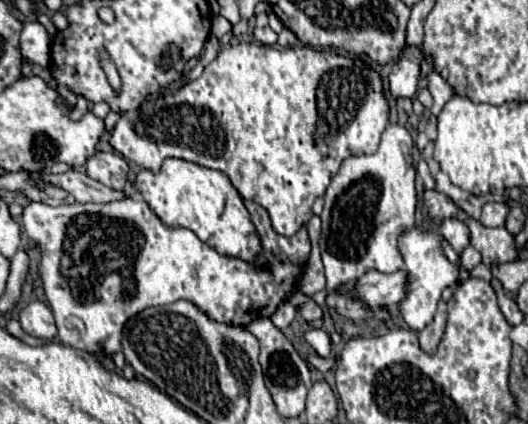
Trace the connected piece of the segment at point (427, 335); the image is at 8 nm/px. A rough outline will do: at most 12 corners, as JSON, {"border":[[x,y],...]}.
{"border":[[441,301],[431,325],[419,333],[419,345],[433,355],[447,325],[447,305]]}

